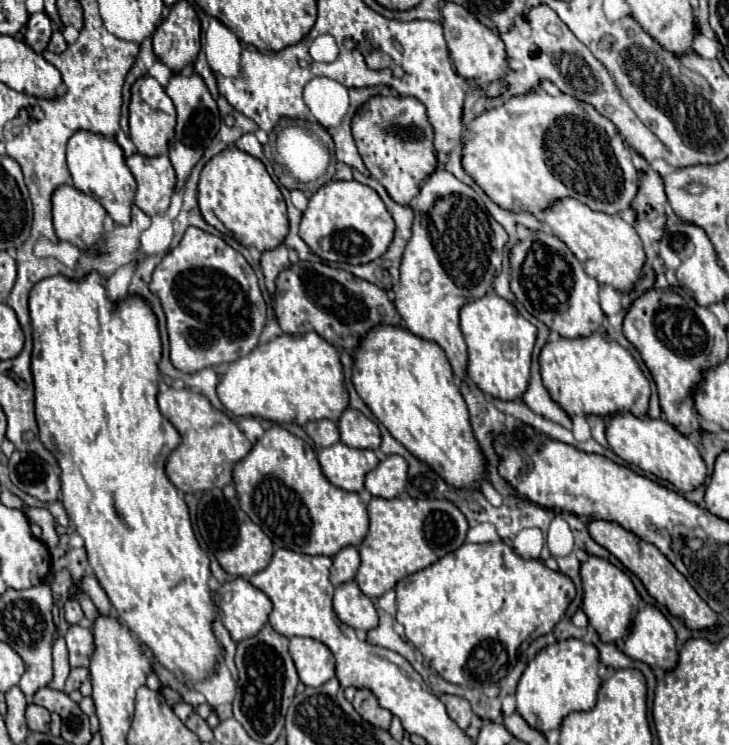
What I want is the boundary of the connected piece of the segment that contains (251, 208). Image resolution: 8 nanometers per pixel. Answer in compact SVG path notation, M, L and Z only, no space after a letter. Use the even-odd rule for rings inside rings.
M237 147L225 149L223 153L209 159L207 165L203 167L201 177L199 177L199 209L201 209L203 219L209 225L213 225L213 217L217 217L235 235L235 239L239 243L255 245L259 251L267 251L267 249L273 249L275 245L279 245L279 241L283 241L283 237L287 235L287 229L289 229L285 201L283 201L279 187L269 177L269 173L265 171L265 165L259 159L251 157L249 153L245 153Z

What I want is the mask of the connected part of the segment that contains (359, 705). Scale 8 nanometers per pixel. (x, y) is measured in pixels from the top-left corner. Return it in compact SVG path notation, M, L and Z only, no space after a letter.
M357 689L355 699L353 699L353 707L371 725L381 727L381 729L389 729L393 715L387 709L383 709L379 705L379 701L375 701L375 695L369 689Z

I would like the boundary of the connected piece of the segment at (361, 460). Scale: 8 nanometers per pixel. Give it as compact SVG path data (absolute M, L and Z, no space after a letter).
M335 443L319 451L319 463L325 477L343 491L363 491L365 475L377 467L379 459L371 449L353 449L345 443Z

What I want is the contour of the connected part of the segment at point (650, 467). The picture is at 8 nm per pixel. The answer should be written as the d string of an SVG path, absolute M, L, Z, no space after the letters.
M615 413L607 421L605 437L609 447L629 465L655 475L657 479L673 483L681 491L697 489L705 477L707 467L693 443L691 437L679 433L671 423L665 419L651 419L651 417L635 417L633 413Z

